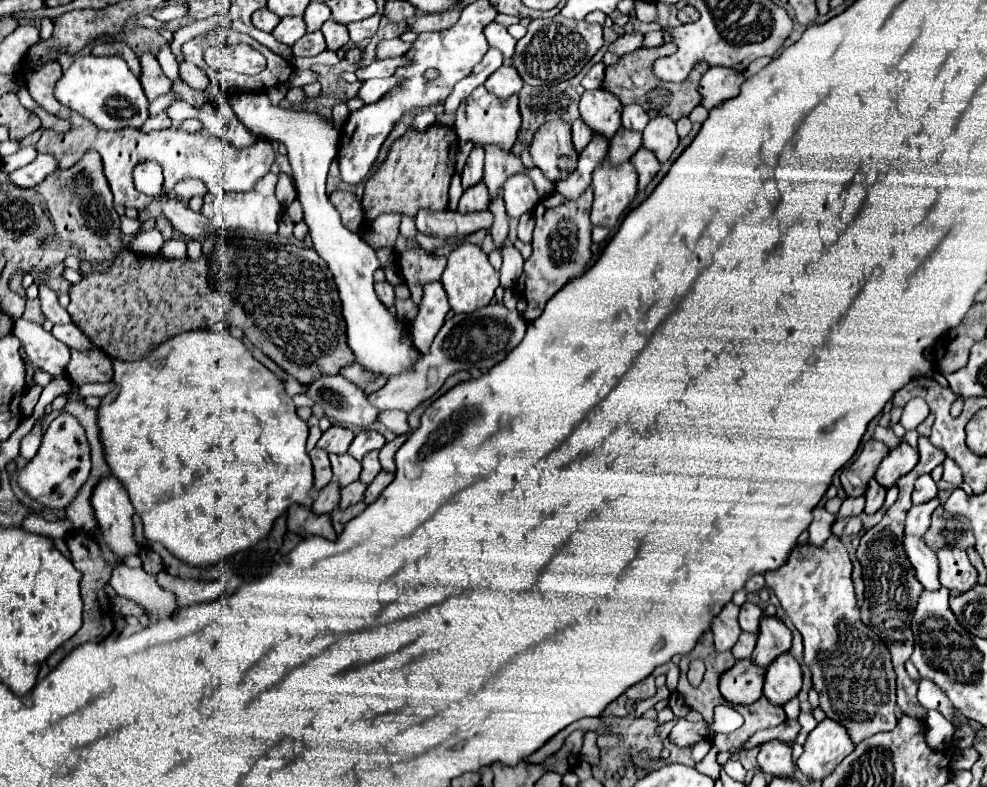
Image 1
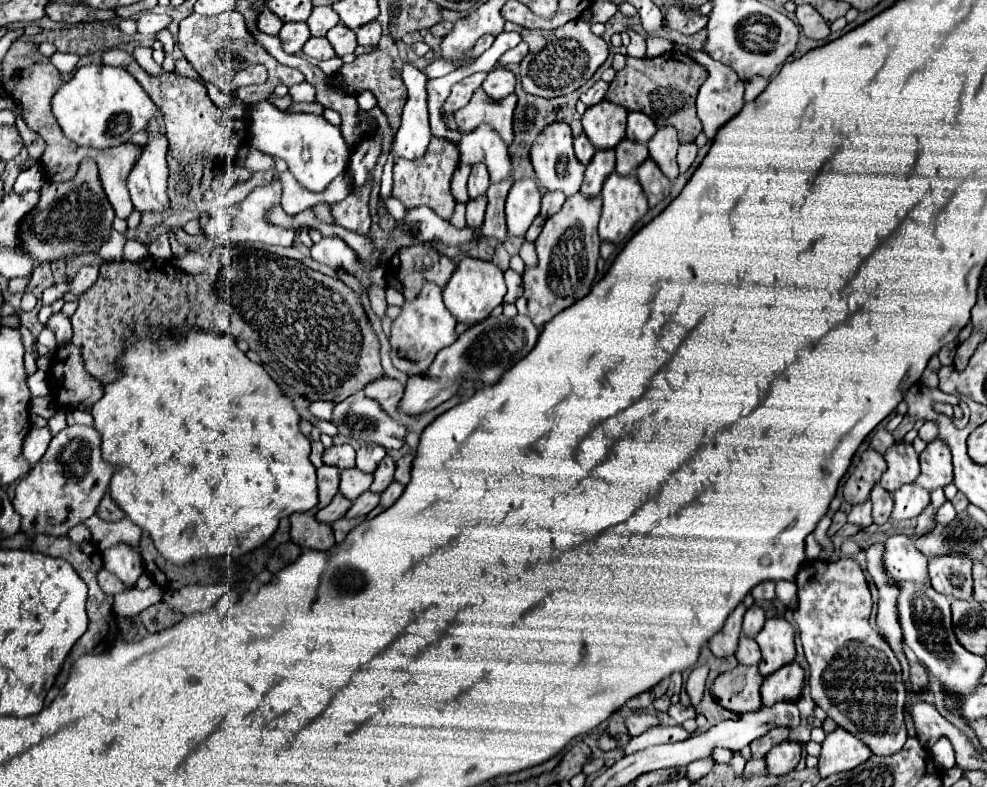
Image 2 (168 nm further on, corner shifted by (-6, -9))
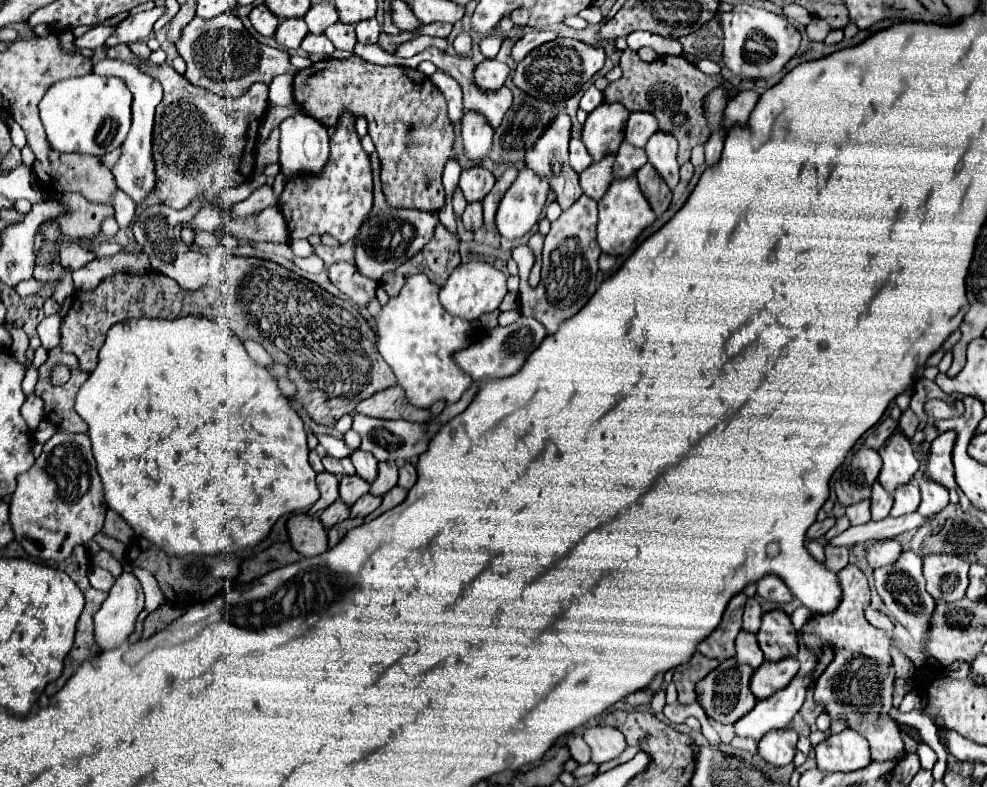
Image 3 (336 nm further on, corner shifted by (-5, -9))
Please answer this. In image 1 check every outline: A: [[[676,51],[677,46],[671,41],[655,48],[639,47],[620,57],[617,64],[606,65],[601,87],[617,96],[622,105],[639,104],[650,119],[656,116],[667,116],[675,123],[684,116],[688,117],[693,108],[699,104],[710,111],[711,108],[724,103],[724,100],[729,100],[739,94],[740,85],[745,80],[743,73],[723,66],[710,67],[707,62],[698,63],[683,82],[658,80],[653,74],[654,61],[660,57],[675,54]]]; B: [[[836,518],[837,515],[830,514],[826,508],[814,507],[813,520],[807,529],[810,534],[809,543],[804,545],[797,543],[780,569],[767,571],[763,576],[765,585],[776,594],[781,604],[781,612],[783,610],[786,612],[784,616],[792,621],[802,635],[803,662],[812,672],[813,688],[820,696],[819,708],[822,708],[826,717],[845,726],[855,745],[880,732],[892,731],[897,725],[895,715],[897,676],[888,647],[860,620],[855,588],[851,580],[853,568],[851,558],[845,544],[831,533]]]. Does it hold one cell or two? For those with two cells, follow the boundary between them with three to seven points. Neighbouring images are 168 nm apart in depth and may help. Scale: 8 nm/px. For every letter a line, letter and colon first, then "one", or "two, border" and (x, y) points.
A: two, border (711, 67), (699, 80), (698, 89), (701, 95), (701, 103)
B: two, border (831, 533), (821, 545), (809, 543)

